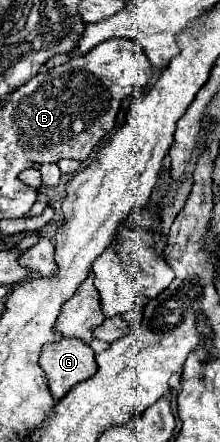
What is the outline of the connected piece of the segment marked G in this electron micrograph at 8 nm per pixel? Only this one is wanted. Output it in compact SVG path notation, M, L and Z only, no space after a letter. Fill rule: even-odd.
M60 339L58 343L48 343L44 345L44 351L40 355L40 365L46 371L48 377L48 387L56 399L62 399L74 383L80 383L96 373L96 363L94 363L94 351L80 339Z

